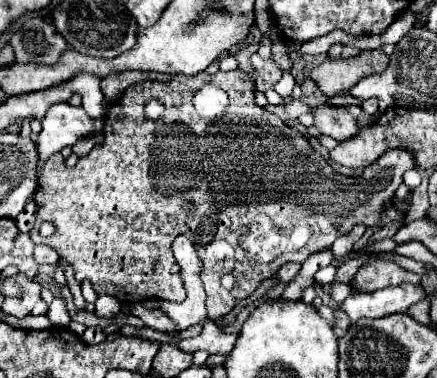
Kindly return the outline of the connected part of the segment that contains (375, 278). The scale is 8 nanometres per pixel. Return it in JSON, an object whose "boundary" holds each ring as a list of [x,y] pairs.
{"boundary":[[[371,258],[367,264],[363,264],[359,268],[359,272],[355,274],[355,278],[349,286],[355,292],[373,292],[373,290],[379,290],[379,288],[403,284],[403,282],[421,286],[421,276],[407,272],[405,268],[401,268],[399,264],[395,264],[391,260]]]}

